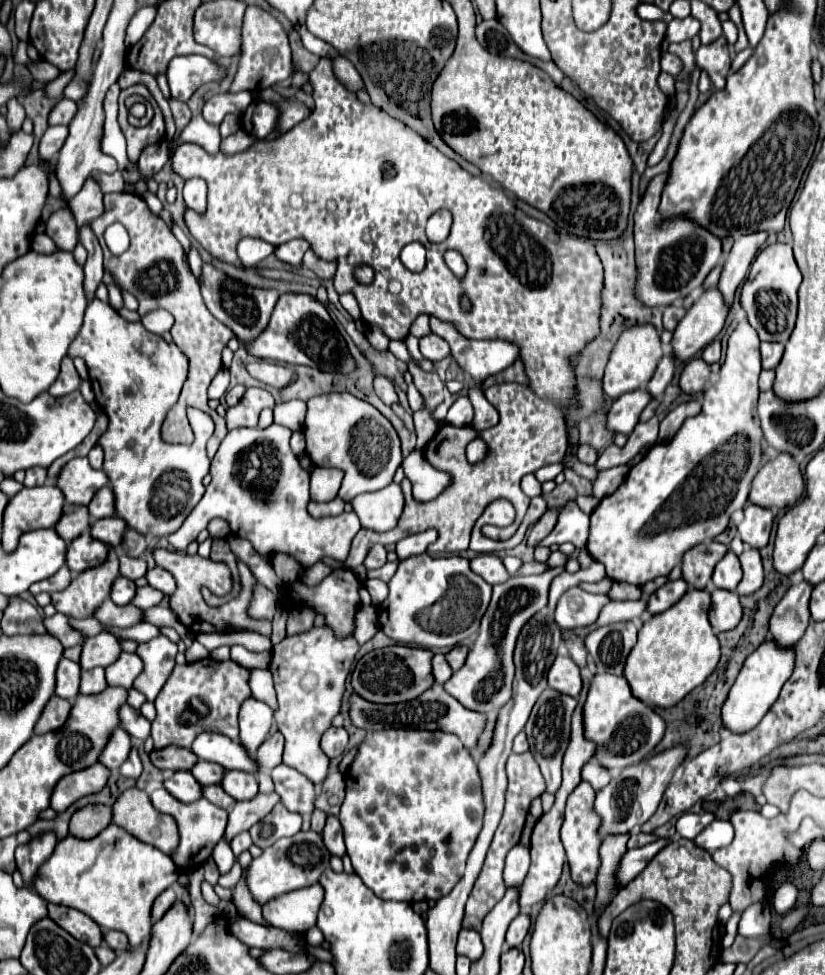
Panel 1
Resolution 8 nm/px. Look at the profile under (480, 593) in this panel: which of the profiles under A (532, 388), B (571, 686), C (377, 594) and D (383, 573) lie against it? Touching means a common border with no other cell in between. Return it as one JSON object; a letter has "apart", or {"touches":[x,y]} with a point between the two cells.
{"A":{"touches":[442,553]},"B":"apart","C":{"touches":[385,597]},"D":{"touches":[394,572]}}

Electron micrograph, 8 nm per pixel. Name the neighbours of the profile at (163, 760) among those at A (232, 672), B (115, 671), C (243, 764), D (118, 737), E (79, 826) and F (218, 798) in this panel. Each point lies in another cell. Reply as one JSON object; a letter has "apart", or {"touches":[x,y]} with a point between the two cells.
{"A":{"touches":[174,745]},"B":"apart","C":{"touches":[195,754]},"D":"apart","E":"apart","F":"apart"}

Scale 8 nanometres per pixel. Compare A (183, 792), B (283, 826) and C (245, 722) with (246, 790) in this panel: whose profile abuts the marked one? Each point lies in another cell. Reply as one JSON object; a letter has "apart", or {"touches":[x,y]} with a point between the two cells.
{"A":"apart","B":"apart","C":"apart"}

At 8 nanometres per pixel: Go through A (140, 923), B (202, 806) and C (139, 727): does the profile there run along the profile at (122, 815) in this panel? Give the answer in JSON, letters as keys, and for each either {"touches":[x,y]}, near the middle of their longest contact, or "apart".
{"A":{"touches":[140,840]},"B":{"touches":[169,816]},"C":"apart"}

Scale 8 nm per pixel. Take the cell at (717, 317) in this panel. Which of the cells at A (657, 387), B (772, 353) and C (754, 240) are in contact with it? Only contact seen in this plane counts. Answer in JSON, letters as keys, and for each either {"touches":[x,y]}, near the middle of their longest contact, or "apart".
{"A":{"touches":[673,358]},"B":"apart","C":{"touches":[722,297]}}

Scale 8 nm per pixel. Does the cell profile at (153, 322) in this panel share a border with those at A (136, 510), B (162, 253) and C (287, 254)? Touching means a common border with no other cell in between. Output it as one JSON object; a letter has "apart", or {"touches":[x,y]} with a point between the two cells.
{"A":{"touches":[147,329]},"B":{"touches":[166,310]},"C":"apart"}

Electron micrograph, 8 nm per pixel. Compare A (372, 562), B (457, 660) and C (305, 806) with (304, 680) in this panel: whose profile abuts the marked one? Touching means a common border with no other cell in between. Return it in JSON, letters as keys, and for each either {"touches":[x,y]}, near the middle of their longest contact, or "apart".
{"A":"apart","B":"apart","C":{"touches":[300,773]}}

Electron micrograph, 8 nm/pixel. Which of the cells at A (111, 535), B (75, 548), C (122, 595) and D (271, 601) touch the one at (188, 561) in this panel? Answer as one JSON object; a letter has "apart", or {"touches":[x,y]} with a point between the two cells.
{"A":"apart","B":"apart","C":"apart","D":{"touches":[248,606]}}

